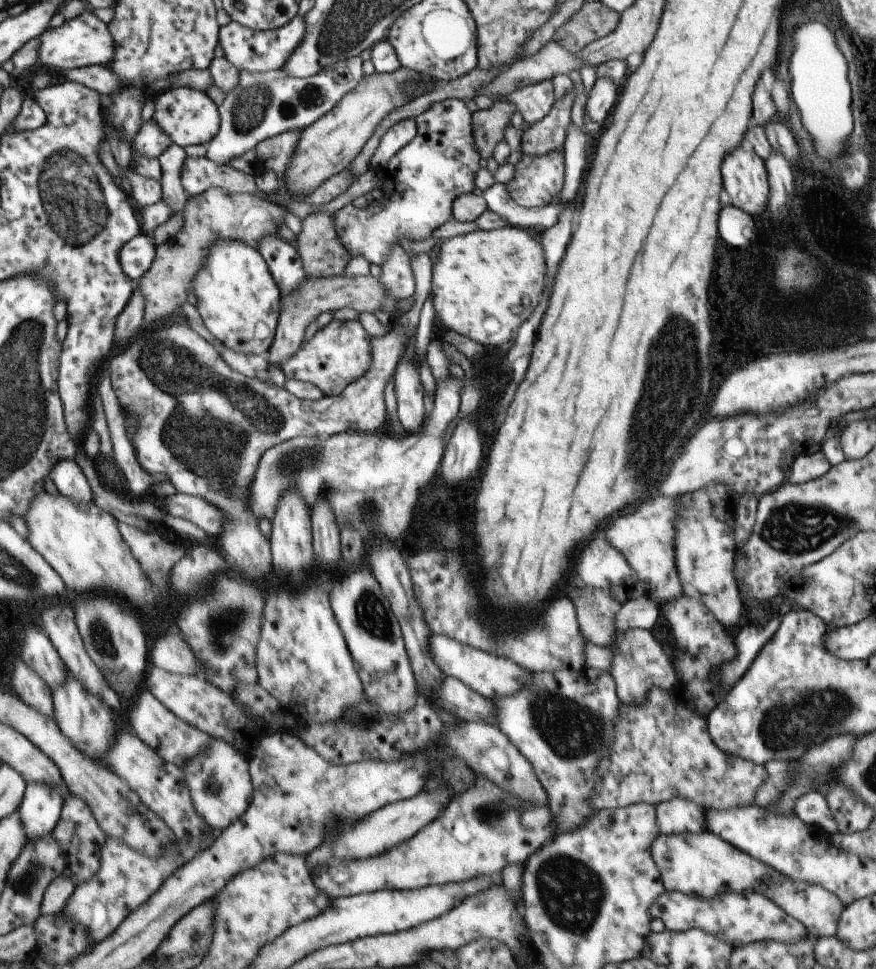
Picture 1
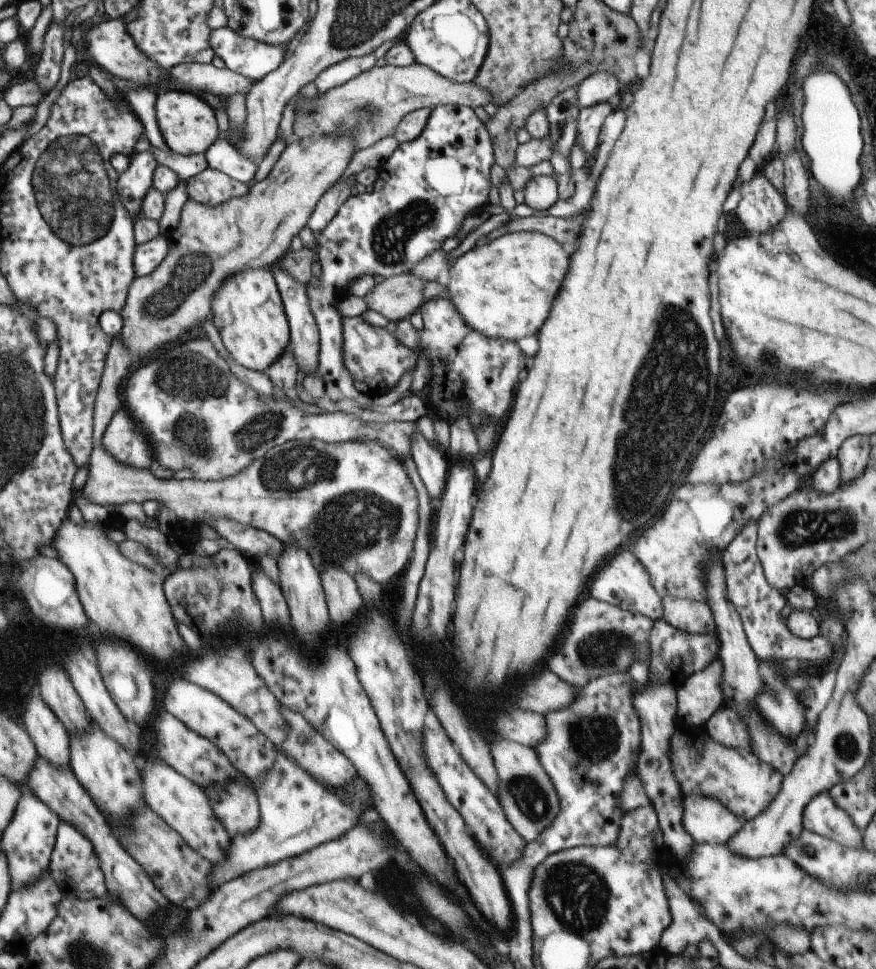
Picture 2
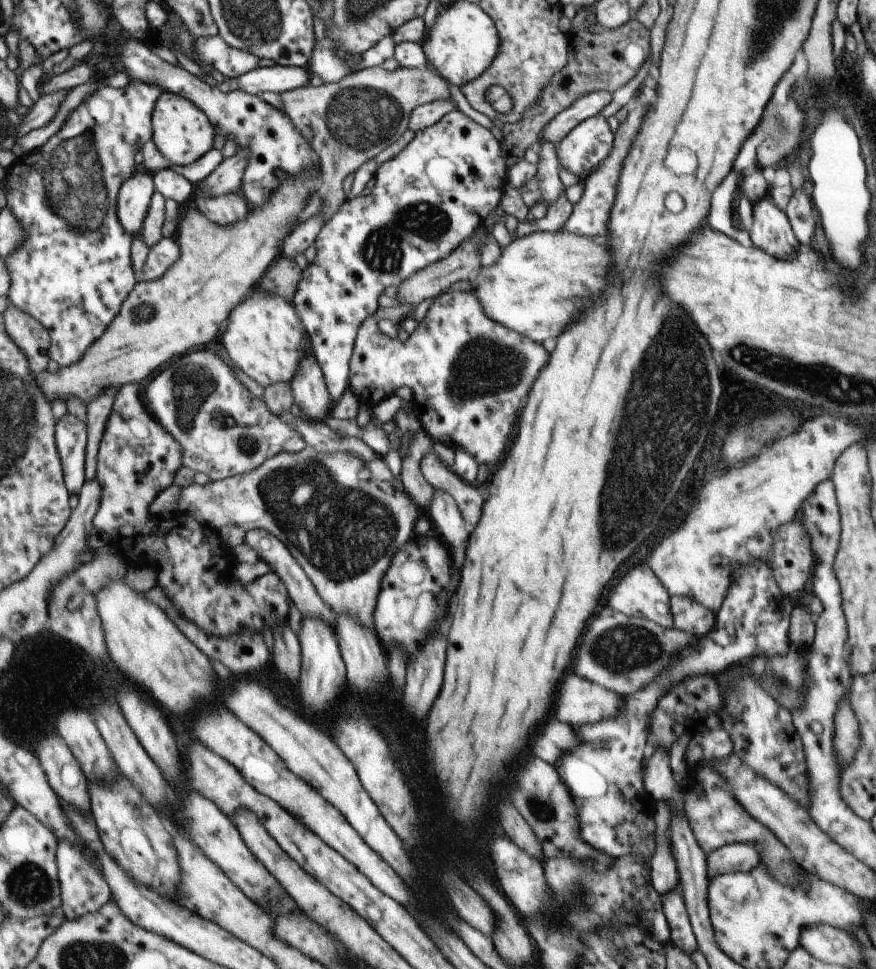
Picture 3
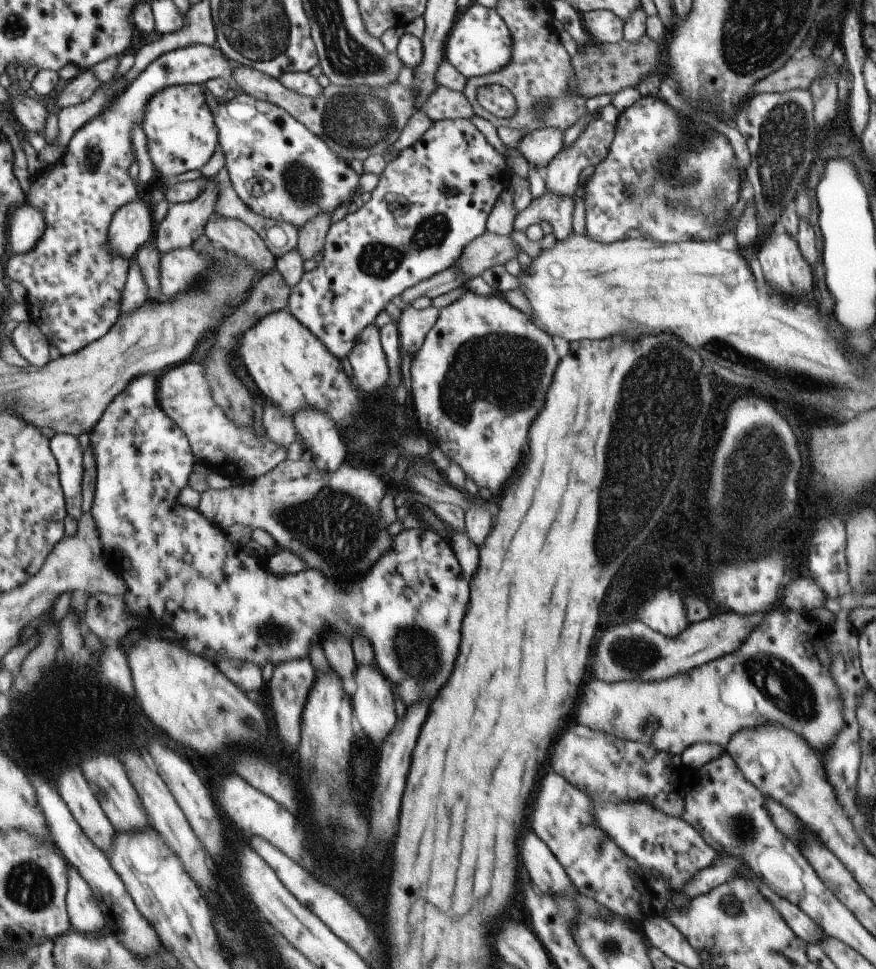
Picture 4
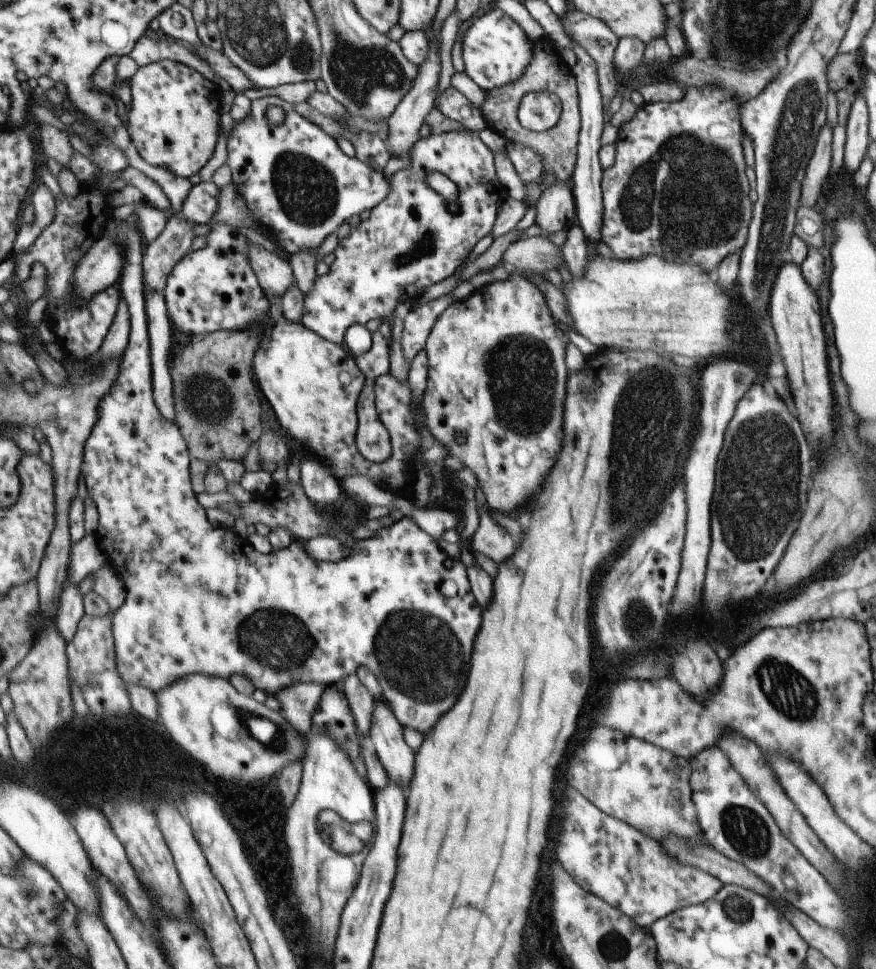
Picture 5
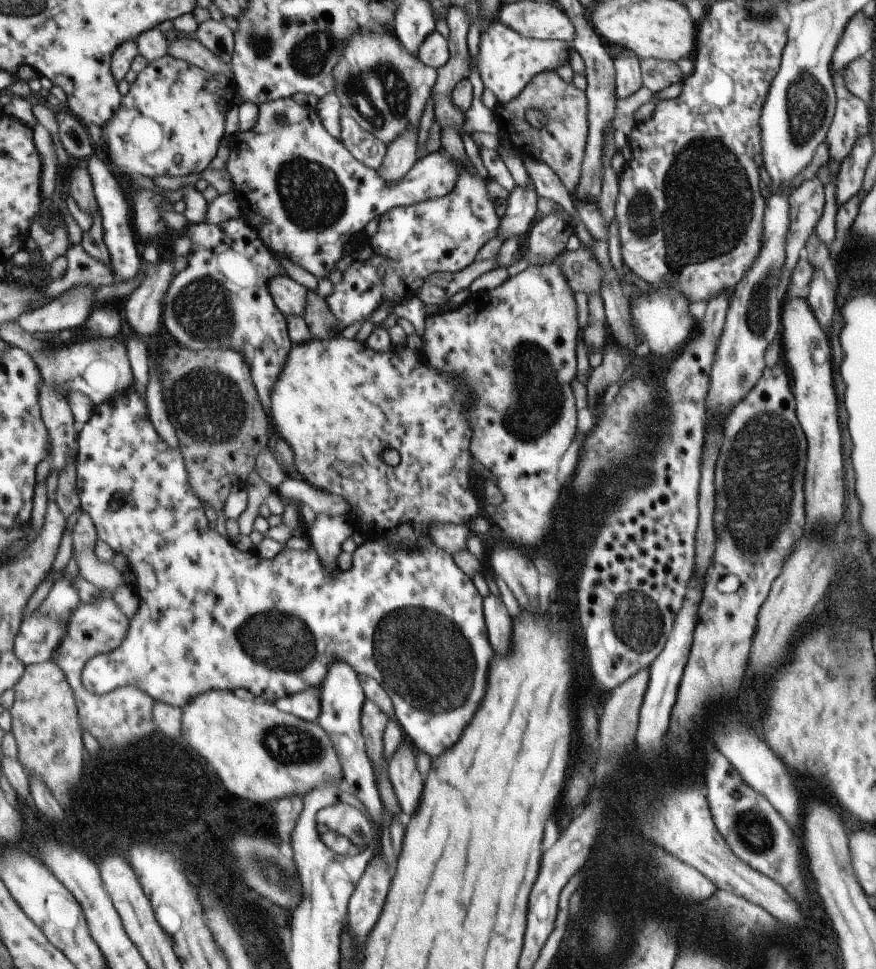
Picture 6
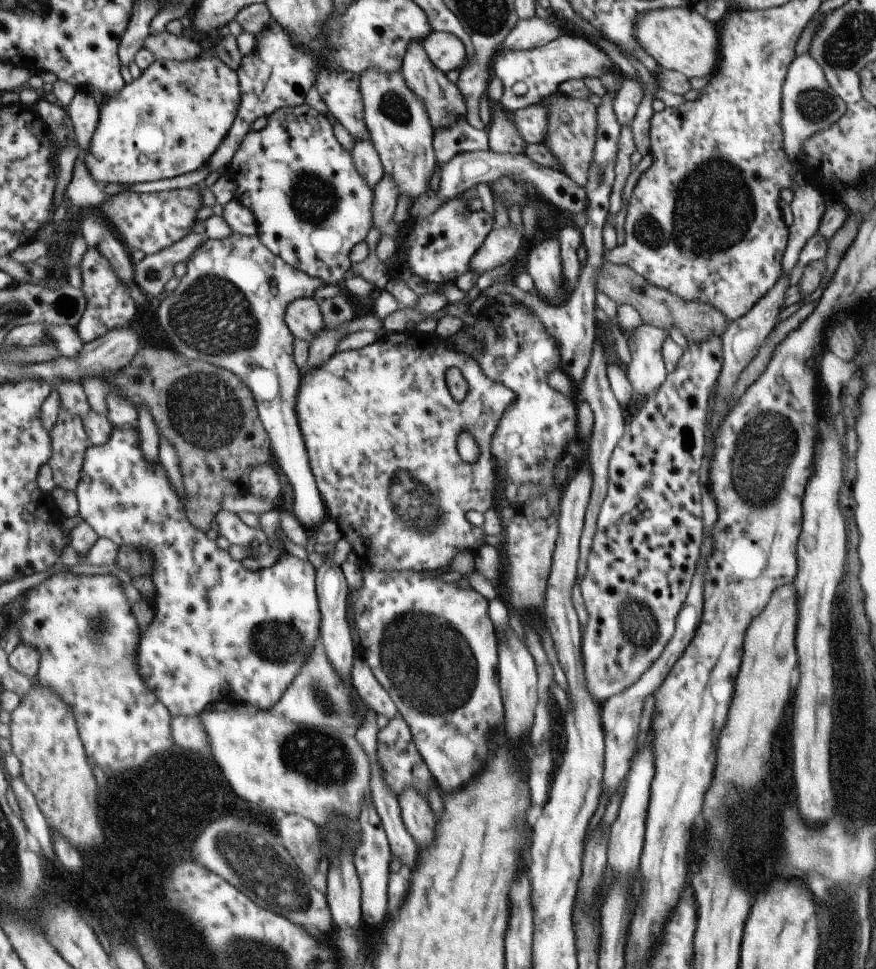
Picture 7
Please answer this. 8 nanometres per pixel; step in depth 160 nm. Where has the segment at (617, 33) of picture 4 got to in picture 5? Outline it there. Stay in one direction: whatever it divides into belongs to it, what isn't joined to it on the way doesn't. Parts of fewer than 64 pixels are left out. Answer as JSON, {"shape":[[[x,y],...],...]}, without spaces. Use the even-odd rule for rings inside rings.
{"shape":[[[577,9],[571,11],[565,11],[564,17],[558,18],[559,24],[565,33],[565,36],[571,41],[575,40],[581,47],[583,47],[588,55],[595,61],[596,73],[598,76],[598,87],[600,90],[604,118],[604,124],[609,122],[610,115],[607,113],[609,101],[613,98],[618,89],[620,88],[617,76],[615,76],[615,70],[612,66],[612,54],[618,43],[618,38],[609,30],[609,27],[599,19],[590,17]]]}

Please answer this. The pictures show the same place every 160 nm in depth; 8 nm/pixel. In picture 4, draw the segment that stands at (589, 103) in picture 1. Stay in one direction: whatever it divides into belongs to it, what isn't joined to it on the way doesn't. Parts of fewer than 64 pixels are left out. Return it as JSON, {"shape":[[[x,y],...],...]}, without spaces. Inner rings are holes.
{"shape":[[[600,118],[587,123],[578,134],[573,146],[567,148],[567,150],[560,150],[544,168],[544,186],[546,190],[558,197],[574,198],[577,194],[581,193],[582,187],[580,186],[579,174],[581,174],[583,168],[596,165],[605,158],[613,135],[614,126],[604,122]]]}

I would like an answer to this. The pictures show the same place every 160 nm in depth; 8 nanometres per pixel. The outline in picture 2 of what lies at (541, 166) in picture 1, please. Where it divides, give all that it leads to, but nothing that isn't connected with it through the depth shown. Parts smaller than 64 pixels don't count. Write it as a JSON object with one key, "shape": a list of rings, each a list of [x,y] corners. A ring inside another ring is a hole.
{"shape":[[[555,174],[551,176],[523,176],[525,188],[523,193],[523,203],[533,208],[533,210],[549,209],[557,199],[557,180]]]}

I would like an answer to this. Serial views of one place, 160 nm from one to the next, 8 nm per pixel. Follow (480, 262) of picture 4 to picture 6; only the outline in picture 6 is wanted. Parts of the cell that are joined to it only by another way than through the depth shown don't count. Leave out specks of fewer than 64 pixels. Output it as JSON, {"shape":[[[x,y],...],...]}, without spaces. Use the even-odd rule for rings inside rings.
{"shape":[[[581,246],[576,251],[563,251],[552,259],[561,267],[562,273],[573,292],[599,295],[604,272],[594,254]]]}

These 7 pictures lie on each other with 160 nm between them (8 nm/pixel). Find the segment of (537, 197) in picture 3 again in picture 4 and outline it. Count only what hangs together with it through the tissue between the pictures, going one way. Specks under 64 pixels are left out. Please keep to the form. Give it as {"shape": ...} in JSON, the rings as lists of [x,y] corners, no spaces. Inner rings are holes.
{"shape":[[[545,189],[539,199],[531,201],[529,206],[514,216],[512,232],[519,231],[524,234],[527,226],[547,222],[556,240],[565,240],[573,234],[571,230],[573,202],[574,198],[558,197]]]}

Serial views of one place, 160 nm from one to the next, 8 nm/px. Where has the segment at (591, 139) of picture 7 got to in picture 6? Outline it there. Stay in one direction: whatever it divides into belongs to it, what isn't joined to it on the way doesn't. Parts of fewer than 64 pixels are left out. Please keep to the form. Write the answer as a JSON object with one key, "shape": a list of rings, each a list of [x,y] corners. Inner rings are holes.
{"shape":[[[555,71],[539,73],[508,104],[497,103],[492,108],[492,115],[499,125],[497,135],[500,141],[507,139],[512,148],[521,152],[522,156],[529,155],[543,161],[569,192],[576,189],[588,133],[586,94],[583,91],[571,83],[563,82]],[[530,109],[544,114],[546,121],[541,128],[528,125],[524,114]]]}

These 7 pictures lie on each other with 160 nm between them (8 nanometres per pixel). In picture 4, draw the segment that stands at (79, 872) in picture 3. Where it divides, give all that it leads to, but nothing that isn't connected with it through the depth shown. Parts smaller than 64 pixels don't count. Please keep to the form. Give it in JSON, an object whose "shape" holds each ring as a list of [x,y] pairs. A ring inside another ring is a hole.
{"shape":[[[74,867],[67,870],[67,913],[71,930],[85,935],[99,934],[103,913],[96,898]]]}

